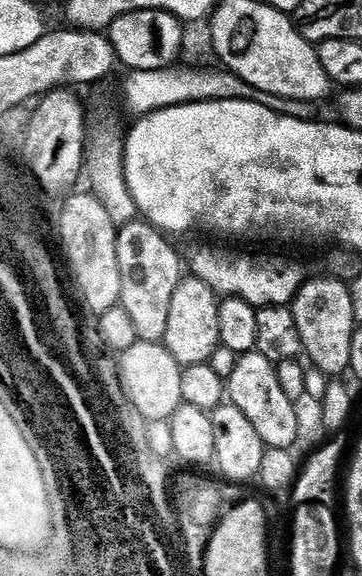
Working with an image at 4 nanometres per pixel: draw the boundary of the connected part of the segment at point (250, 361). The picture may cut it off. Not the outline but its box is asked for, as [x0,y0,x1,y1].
[225,353,297,449]

